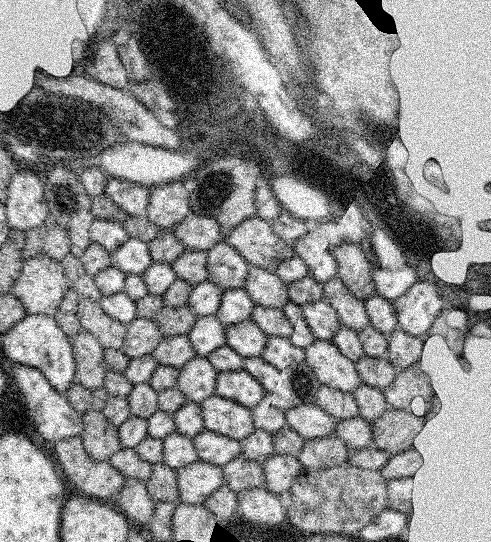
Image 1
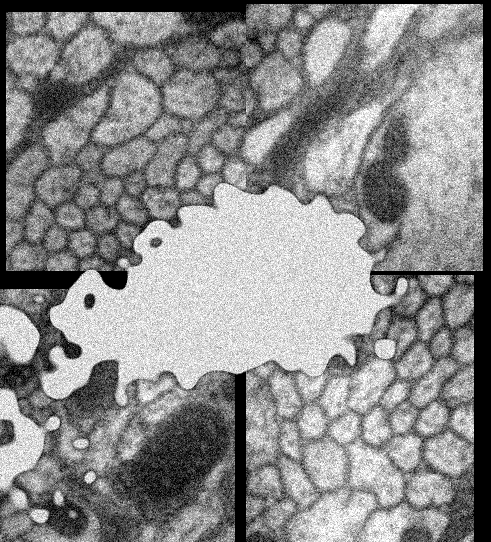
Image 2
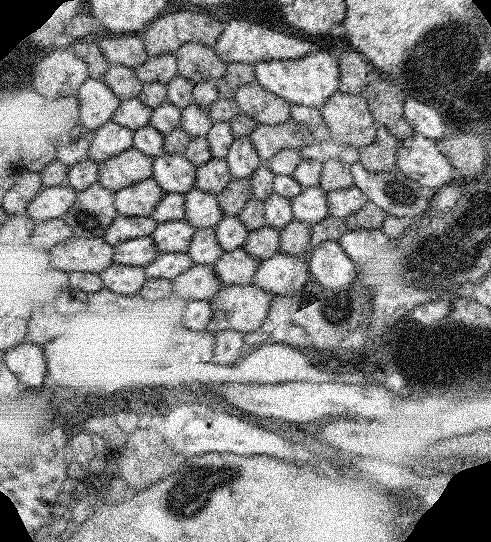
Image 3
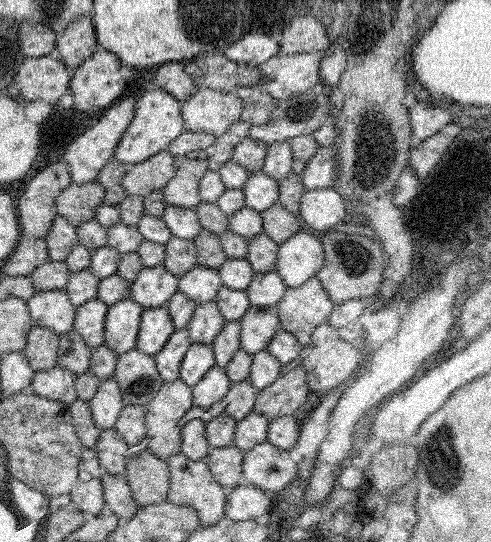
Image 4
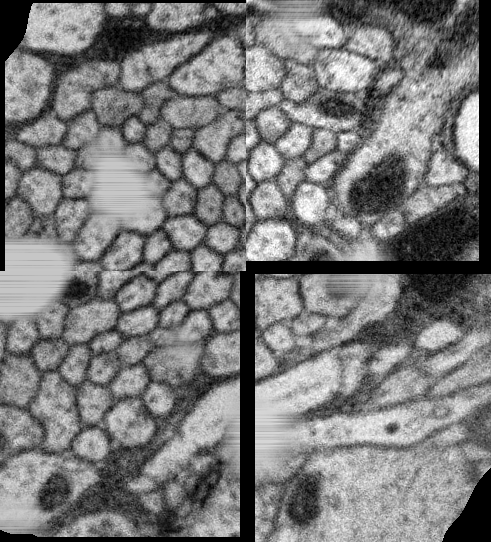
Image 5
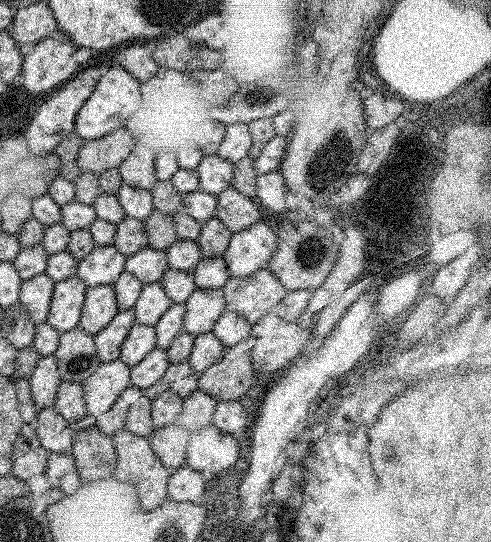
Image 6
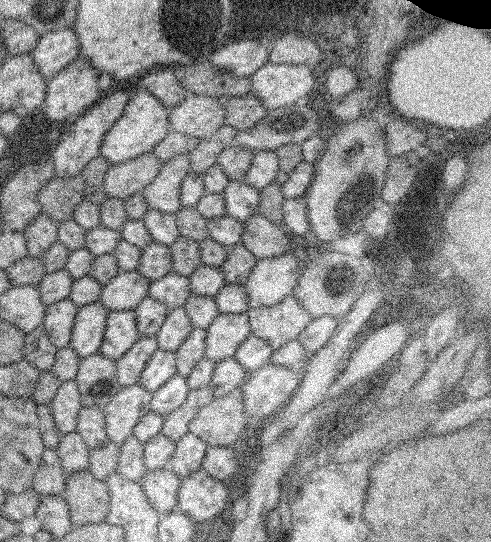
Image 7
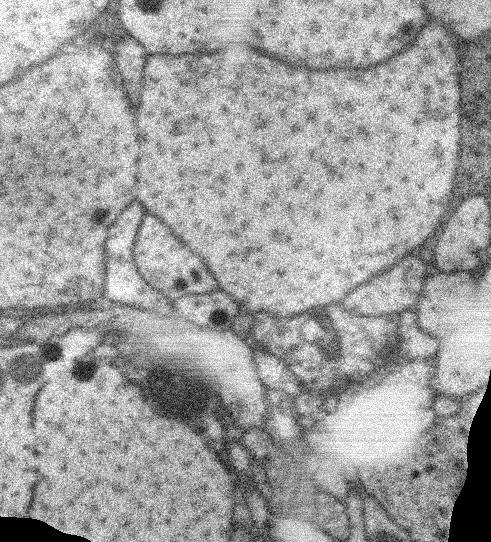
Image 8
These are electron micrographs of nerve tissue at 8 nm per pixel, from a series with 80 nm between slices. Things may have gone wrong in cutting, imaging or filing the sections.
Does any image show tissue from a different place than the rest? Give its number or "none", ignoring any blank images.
8

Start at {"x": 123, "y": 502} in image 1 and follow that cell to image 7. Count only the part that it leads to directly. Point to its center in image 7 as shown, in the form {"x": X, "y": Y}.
{"x": 7, "y": 249}

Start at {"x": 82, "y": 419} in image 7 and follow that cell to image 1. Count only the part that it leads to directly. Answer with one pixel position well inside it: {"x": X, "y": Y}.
{"x": 340, "y": 405}

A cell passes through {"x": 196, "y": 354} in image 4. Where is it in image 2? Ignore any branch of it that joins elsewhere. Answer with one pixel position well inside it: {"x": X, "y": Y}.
{"x": 402, "y": 334}

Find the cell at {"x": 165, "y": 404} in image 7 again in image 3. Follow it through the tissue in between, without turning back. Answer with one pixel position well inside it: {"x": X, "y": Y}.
{"x": 121, "y": 280}

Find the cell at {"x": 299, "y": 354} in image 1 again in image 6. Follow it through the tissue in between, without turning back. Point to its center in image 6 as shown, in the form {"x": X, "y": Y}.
{"x": 109, "y": 340}

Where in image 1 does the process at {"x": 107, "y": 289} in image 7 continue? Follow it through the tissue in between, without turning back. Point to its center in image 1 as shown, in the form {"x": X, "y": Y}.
{"x": 197, "y": 380}

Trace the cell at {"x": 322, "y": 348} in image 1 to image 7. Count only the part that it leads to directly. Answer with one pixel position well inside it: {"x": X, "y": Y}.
{"x": 131, "y": 405}

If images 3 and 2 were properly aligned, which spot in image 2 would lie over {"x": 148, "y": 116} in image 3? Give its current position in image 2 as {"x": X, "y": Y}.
{"x": 71, "y": 258}

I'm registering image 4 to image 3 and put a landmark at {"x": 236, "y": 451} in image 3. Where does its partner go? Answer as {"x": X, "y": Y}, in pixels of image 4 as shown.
{"x": 435, "y": 406}

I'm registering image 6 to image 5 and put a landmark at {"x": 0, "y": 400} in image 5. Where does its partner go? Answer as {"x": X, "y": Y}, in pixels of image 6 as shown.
{"x": 86, "y": 476}

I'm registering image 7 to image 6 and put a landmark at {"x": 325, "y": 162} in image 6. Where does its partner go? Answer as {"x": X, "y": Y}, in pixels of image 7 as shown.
{"x": 352, "y": 188}

